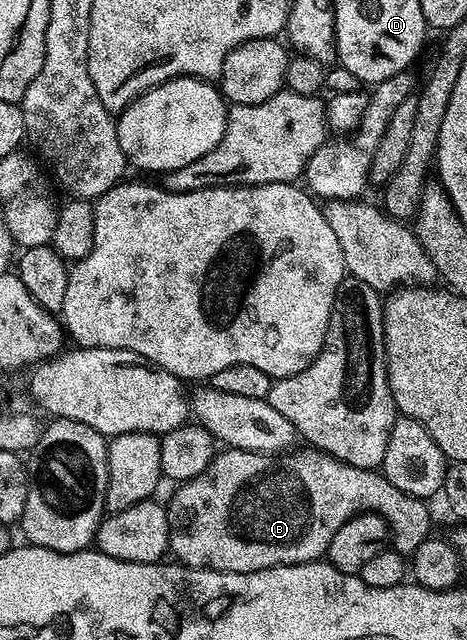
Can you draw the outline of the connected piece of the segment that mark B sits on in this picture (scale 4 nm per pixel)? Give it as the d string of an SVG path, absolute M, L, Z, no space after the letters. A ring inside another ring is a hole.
M226 448L219 451L212 458L204 471L196 474L196 478L183 480L177 485L178 488L171 494L170 500L166 504L168 514L168 526L170 527L169 551L174 552L173 559L177 563L185 564L188 568L207 568L217 572L259 572L265 568L278 568L281 564L312 564L321 561L329 553L332 534L344 526L352 517L359 516L362 512L374 512L377 516L383 516L390 527L392 537L392 547L395 552L399 552L407 558L413 557L414 552L422 542L430 539L432 529L430 529L430 508L425 499L421 496L404 494L404 490L396 490L392 482L383 476L381 471L368 468L357 468L348 466L343 460L338 460L335 456L327 456L325 452L317 450L307 451L307 456L290 456L294 454L267 454L265 452L249 452L239 448Z

